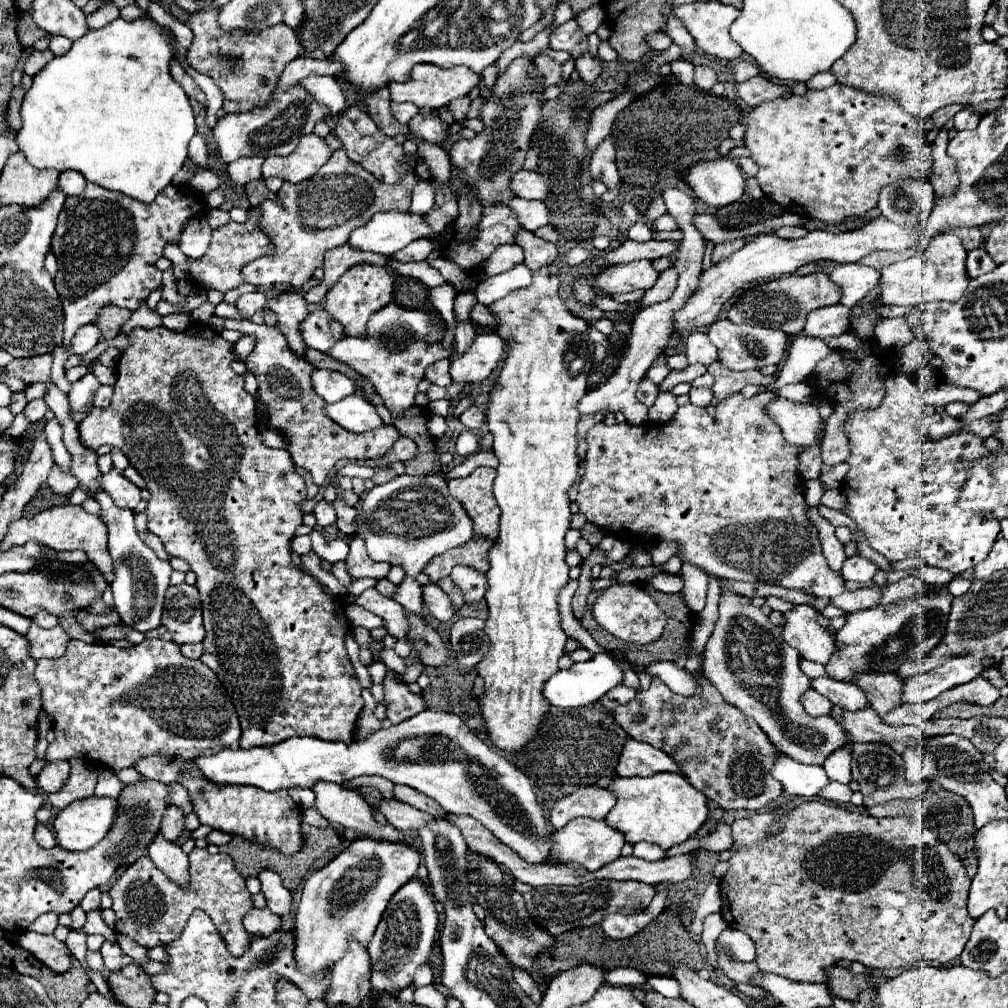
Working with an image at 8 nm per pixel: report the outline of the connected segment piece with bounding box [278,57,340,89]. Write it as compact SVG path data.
M296 57L280 75L278 87L280 89L292 89L298 87L302 79L310 77L310 75L336 75L340 71L338 63L330 63L330 57L318 61L318 59L310 59L310 57Z

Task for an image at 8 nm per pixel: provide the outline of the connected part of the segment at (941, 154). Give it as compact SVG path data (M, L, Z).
M940 129L932 143L932 171L930 171L930 183L934 185L934 191L940 195L952 193L952 189L958 183L958 177L954 175L954 161L946 155L948 145L948 129Z

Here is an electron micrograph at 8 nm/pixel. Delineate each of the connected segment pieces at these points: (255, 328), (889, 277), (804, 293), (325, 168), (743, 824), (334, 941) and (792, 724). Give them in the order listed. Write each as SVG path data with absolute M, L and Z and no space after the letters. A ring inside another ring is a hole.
M227 319L225 328L236 330L244 335L254 337L256 345L252 355L246 361L246 367L258 379L258 395L260 401L268 407L268 423L274 429L286 433L290 441L290 455L298 467L304 467L312 473L316 485L322 485L334 465L340 459L374 459L382 457L392 443L400 437L400 433L392 425L382 425L380 429L366 431L366 433L350 433L344 427L336 425L324 411L322 397L312 389L310 375L314 371L306 359L298 357L286 343L284 335L266 323L256 325L248 319Z
M940 233L930 241L926 251L910 259L896 261L882 269L878 299L882 305L904 305L904 307L912 307L936 299L958 301L968 287L964 261L966 261L966 249L962 247L960 239L954 233Z
M812 273L812 275L782 275L774 281L750 287L742 291L742 295L730 305L726 311L726 317L732 323L748 323L748 325L760 325L760 327L772 327L780 329L786 335L802 333L806 315L814 309L828 307L840 303L840 287L826 275L826 273Z
M336 149L328 163L322 165L312 179L304 183L284 181L276 193L276 199L262 203L260 225L262 231L274 241L276 253L256 259L244 267L248 283L256 287L286 285L302 289L312 279L312 273L318 267L324 267L326 251L344 245L350 233L356 227L366 225L374 213L410 207L412 189L420 181L418 175L406 173L398 183L386 185L368 175L364 167L360 167L358 175L350 173L350 167L354 167L354 163L348 161L348 155L342 149Z
M806 801L798 807L794 807L790 813L756 813L752 817L744 817L732 823L732 837L734 843L730 847L732 855L728 859L730 869L720 879L720 895L722 895L722 917L728 923L728 927L744 931L754 943L756 943L756 963L760 971L776 973L784 979L796 981L796 983L826 983L826 969L832 967L838 959L848 961L860 961L868 967L876 969L898 969L898 967L914 967L924 963L948 963L956 957L960 957L974 919L966 911L968 891L970 891L970 879L966 875L964 865L960 859L944 847L936 835L920 821L908 819L908 817L894 817L894 819L876 819L872 815L864 815L852 809L844 809L842 805L834 805L828 801ZM780 823L780 833L768 835L768 829Z
M364 837L352 841L326 867L314 871L302 889L302 899L296 911L296 969L308 977L316 977L322 969L332 967L340 957L344 957L350 939L356 939L366 949L390 897L400 889L400 885L416 875L418 865L420 855L412 845L372 841Z
M722 589L720 617L704 649L704 675L706 677L710 675L710 681L714 681L716 689L722 693L722 697L728 703L738 707L744 715L752 717L782 753L788 753L788 757L794 757L794 761L800 761L800 763L822 765L828 753L832 753L834 749L846 743L846 735L832 717L814 719L804 713L800 697L804 695L804 691L810 689L810 679L800 671L798 659L800 659L800 653L782 639L778 627L770 625L768 615L764 615L758 607L750 605L746 597L736 595L734 591Z

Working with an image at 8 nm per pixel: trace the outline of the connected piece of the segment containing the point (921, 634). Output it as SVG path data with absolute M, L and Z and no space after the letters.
M948 591L936 595L916 595L892 605L880 605L866 611L856 611L846 615L846 625L836 631L836 653L824 665L826 675L836 681L854 681L854 677L864 673L896 673L904 661L920 659L944 637L948 623L952 595Z

